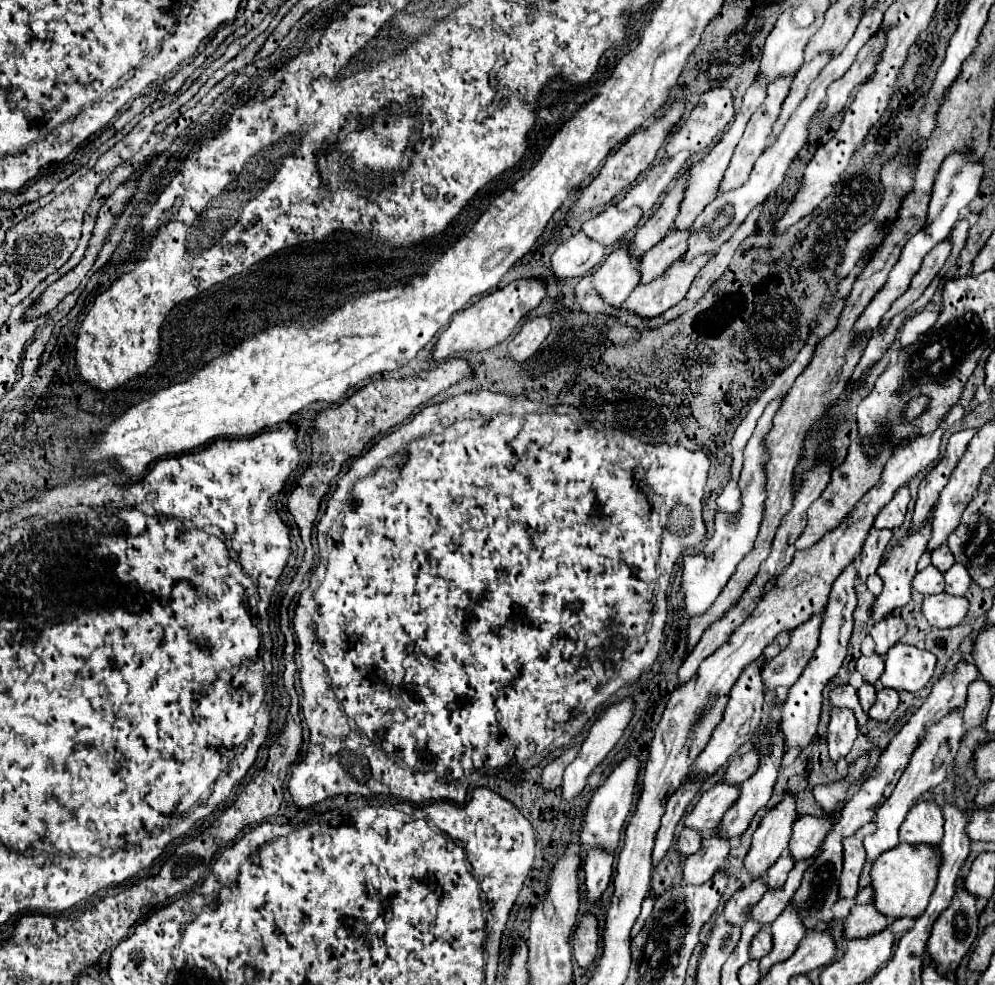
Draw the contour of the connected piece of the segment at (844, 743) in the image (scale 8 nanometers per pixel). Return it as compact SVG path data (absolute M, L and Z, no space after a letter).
M839 708L831 712L831 722L829 722L829 734L827 734L827 744L829 744L829 756L833 762L839 758L845 758L851 752L851 746L857 738L857 720L851 710Z

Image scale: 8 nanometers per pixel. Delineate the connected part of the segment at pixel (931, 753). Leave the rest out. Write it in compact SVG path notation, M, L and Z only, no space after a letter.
M951 710L947 718L939 720L939 724L931 726L931 730L927 732L923 744L919 744L919 748L915 750L915 754L911 756L911 762L907 766L907 770L903 772L903 776L899 778L893 794L885 800L885 804L879 808L877 812L877 830L875 834L865 838L865 850L867 850L867 860L873 862L877 860L883 852L895 848L899 844L899 826L903 824L907 812L911 810L911 806L933 786L939 786L945 782L947 778L947 768L951 768L955 754L959 750L959 742L961 742L961 734L963 734L963 720L961 720L961 712Z

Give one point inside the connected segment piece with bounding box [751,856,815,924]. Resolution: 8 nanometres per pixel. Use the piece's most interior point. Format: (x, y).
(773, 903)

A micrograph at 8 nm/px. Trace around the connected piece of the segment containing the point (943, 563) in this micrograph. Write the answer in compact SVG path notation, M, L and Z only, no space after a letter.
M943 544L943 546L937 548L935 552L931 552L931 564L937 566L941 572L947 572L947 570L955 564L955 558L953 558L951 550Z

